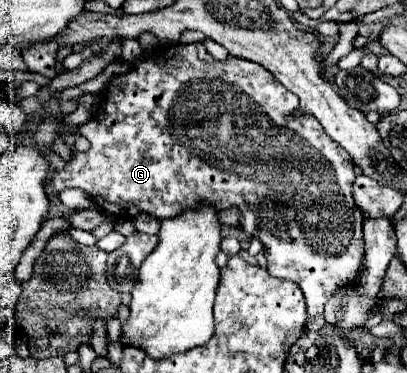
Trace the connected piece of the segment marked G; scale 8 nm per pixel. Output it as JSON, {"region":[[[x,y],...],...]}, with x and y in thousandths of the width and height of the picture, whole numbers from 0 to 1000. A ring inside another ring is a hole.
{"region":[[[496,113],[477,118],[428,118],[408,123],[408,134],[388,134],[369,155],[349,161],[339,177],[329,177],[319,193],[275,204],[256,241],[256,279],[236,311],[226,311],[211,332],[192,338],[197,365],[206,365],[221,381],[216,408],[177,408],[177,424],[162,434],[157,456],[133,461],[123,477],[123,493],[138,515],[152,515],[157,504],[197,504],[206,509],[226,542],[241,552],[241,563],[275,574],[285,590],[329,590],[339,574],[369,574],[388,590],[428,584],[447,574],[452,563],[482,558],[482,547],[511,547],[521,558],[585,558],[595,563],[595,601],[590,611],[614,627],[619,638],[644,643],[644,660],[654,665],[654,718],[663,740],[717,751],[737,767],[752,799],[757,847],[781,847],[796,836],[796,815],[811,804],[811,794],[840,772],[865,761],[885,729],[889,729],[889,697],[894,697],[894,654],[889,654],[889,574],[865,531],[865,493],[870,493],[870,434],[860,429],[860,413],[850,413],[811,365],[801,365],[796,343],[771,311],[737,306],[722,322],[703,327],[703,311],[717,311],[732,290],[732,257],[722,257],[708,236],[698,236],[654,182],[634,177],[629,166],[560,150],[555,161],[531,161],[516,150],[516,139],[501,129]]]}

